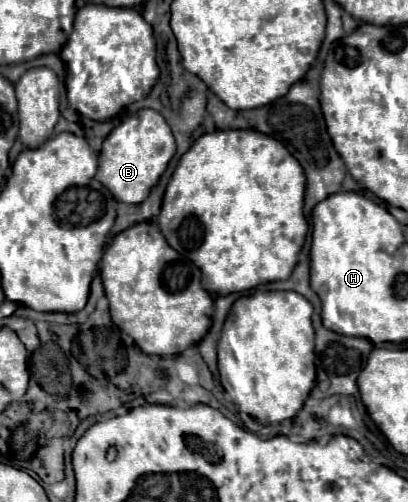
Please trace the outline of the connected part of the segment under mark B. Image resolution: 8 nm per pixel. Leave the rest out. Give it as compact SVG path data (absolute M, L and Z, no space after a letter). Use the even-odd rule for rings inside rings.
M139 110L135 116L129 116L119 126L115 126L103 142L97 180L105 184L105 188L109 188L119 202L139 204L149 196L173 154L175 140L165 118L157 110Z

